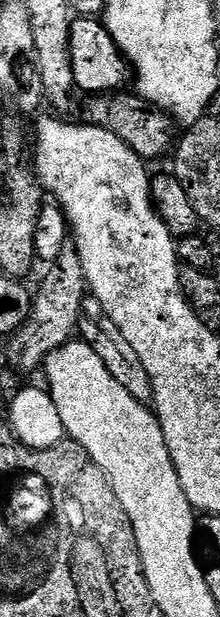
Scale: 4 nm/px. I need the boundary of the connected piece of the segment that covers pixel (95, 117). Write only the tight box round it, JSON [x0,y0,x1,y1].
[80,92,178,163]

